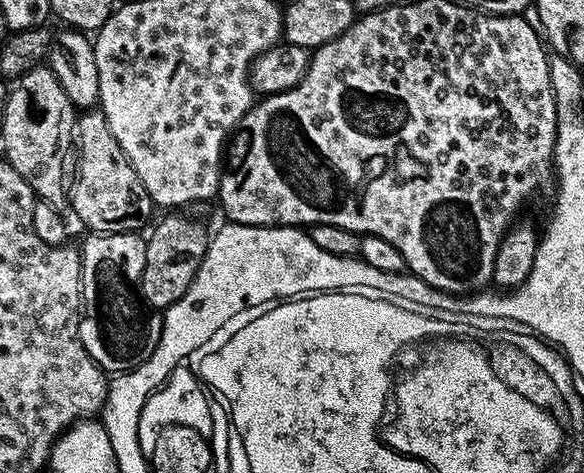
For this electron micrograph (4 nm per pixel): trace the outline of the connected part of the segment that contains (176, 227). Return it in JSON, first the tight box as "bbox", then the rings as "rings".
{"bbox":[140,217,208,311],"rings":[[[166,217],[151,231],[150,242],[144,252],[145,276],[140,282],[142,298],[151,309],[165,311],[185,298],[194,280],[196,266],[206,254],[207,244],[208,233],[186,217]]]}

